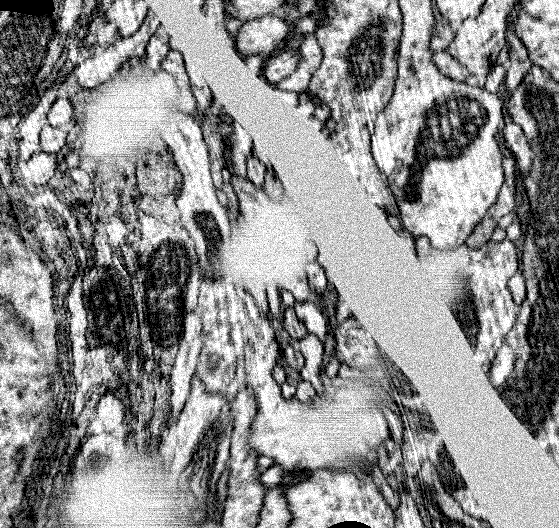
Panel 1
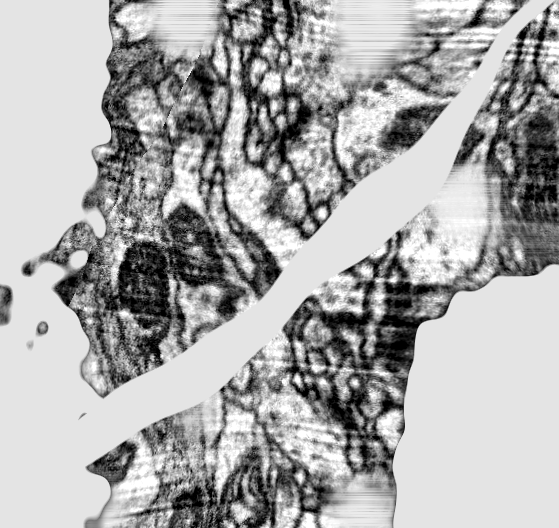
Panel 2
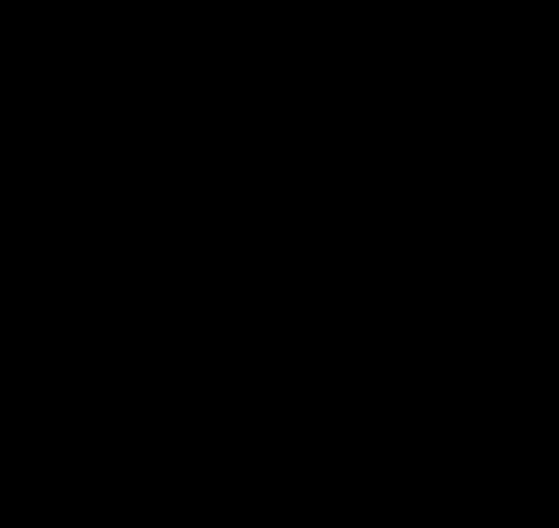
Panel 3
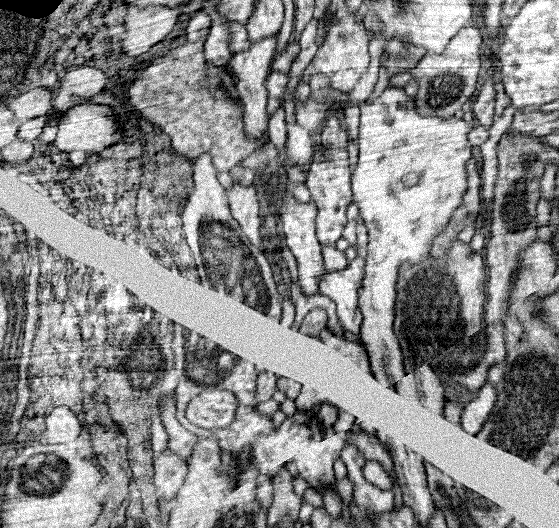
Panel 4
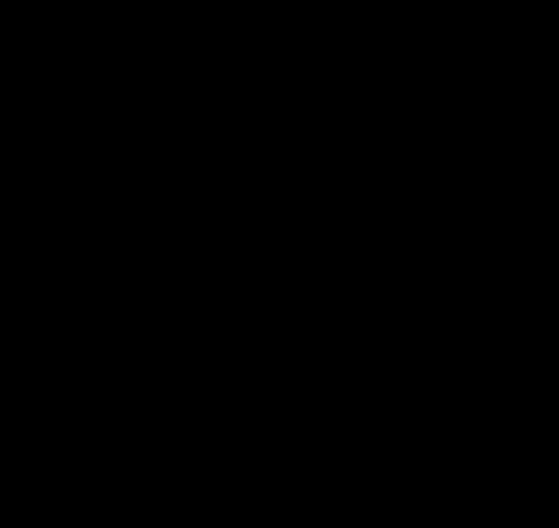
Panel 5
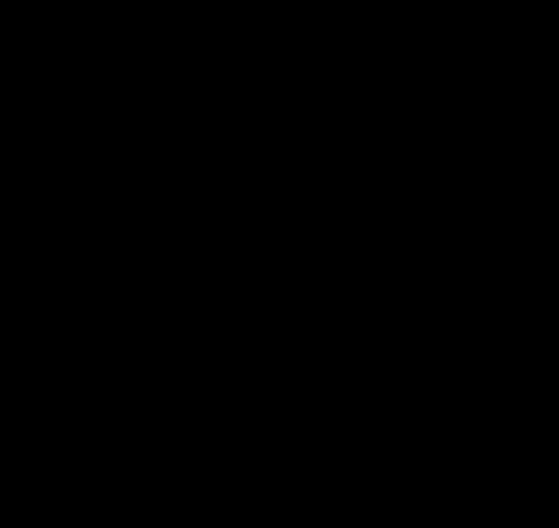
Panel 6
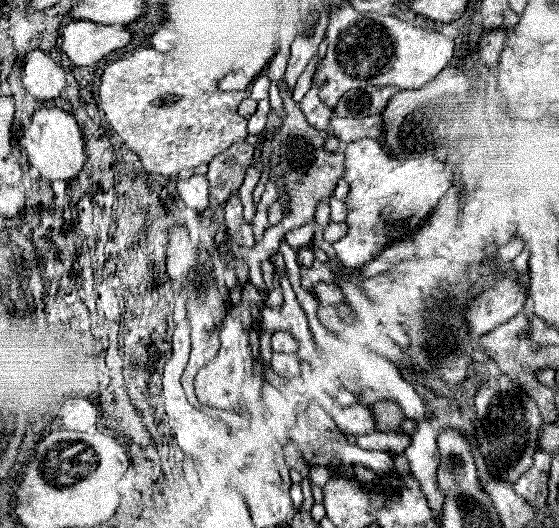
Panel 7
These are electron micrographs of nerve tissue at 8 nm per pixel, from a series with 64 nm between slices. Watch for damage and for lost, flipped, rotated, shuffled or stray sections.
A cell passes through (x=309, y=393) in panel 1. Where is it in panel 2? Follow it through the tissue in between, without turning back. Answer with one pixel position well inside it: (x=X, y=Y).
(x=325, y=388)

